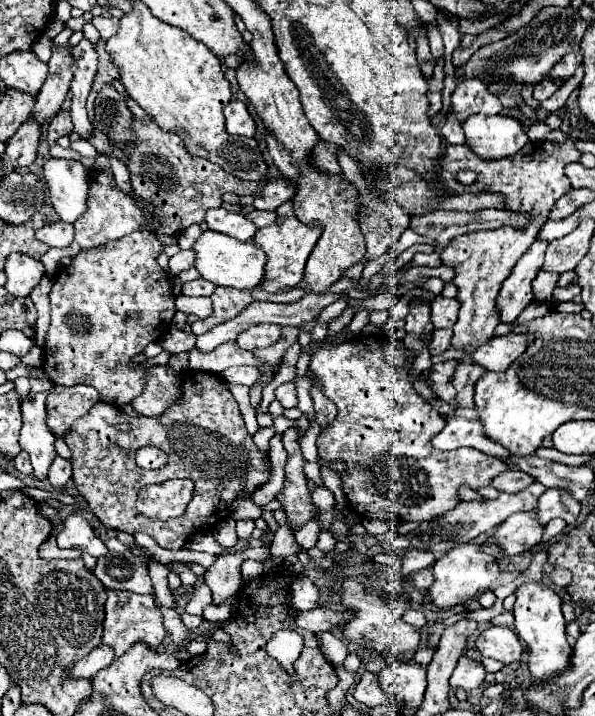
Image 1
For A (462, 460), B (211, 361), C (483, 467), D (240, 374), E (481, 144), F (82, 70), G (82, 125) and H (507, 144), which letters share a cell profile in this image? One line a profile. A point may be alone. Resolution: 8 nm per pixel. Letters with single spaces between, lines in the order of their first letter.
A C
B
D
E H
F G

